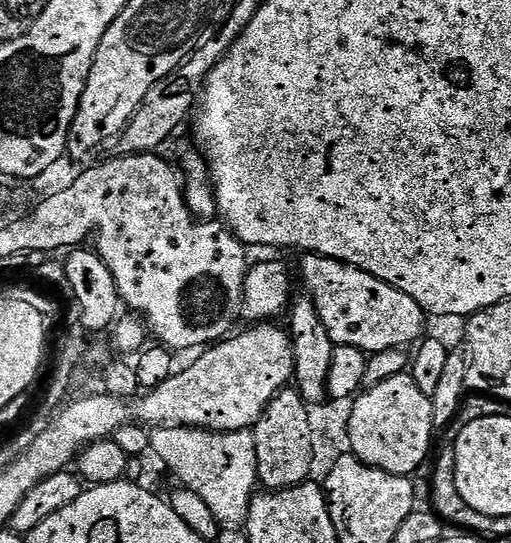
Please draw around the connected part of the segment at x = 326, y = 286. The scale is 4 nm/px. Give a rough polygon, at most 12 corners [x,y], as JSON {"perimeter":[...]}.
{"perimeter":[[334,258],[301,274],[334,346],[368,356],[422,341],[407,292]]}

